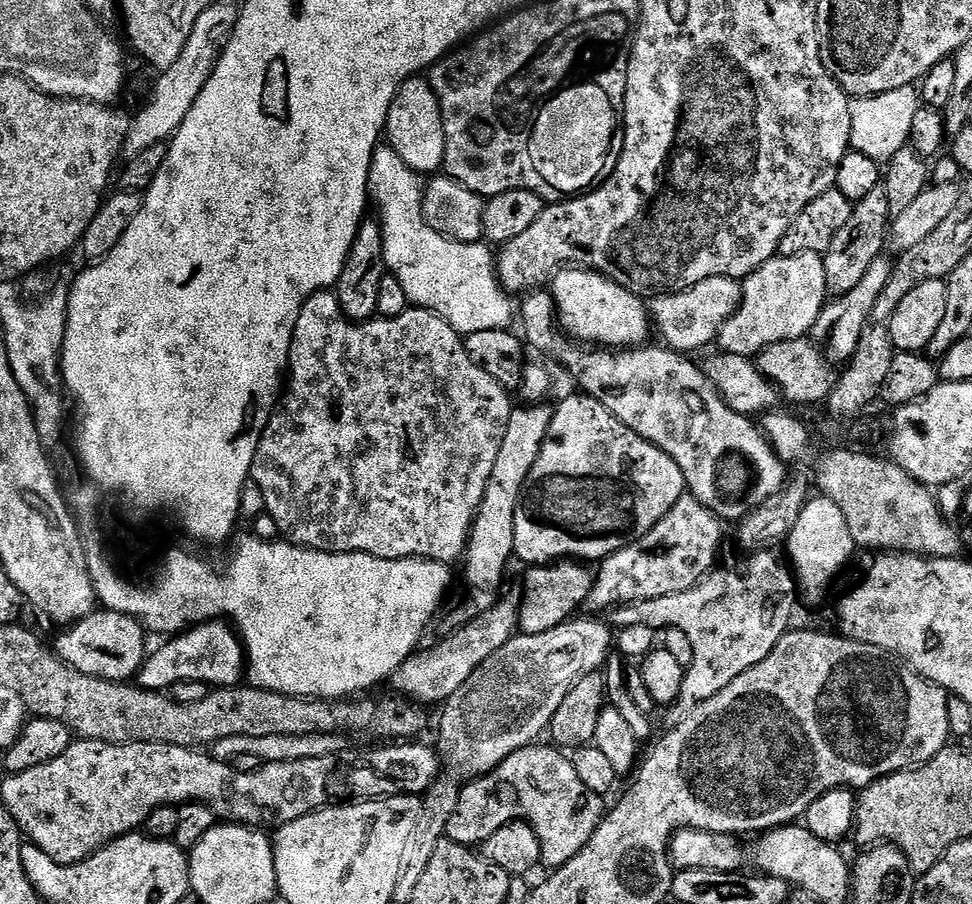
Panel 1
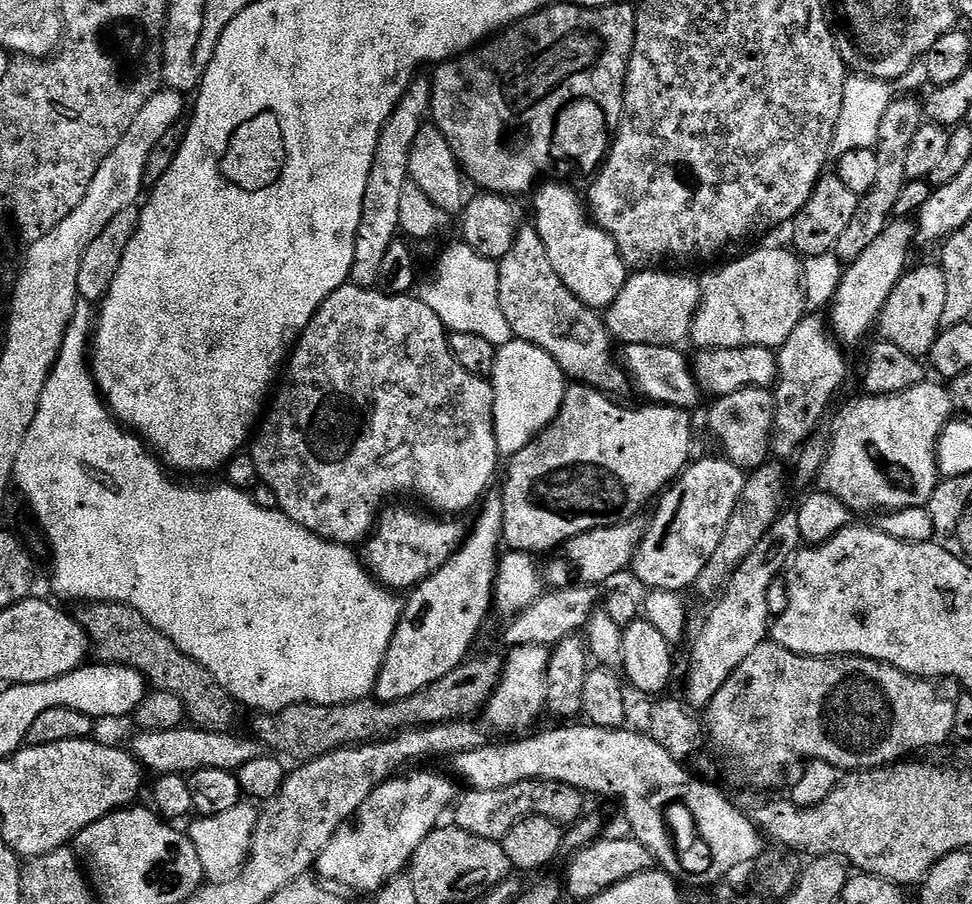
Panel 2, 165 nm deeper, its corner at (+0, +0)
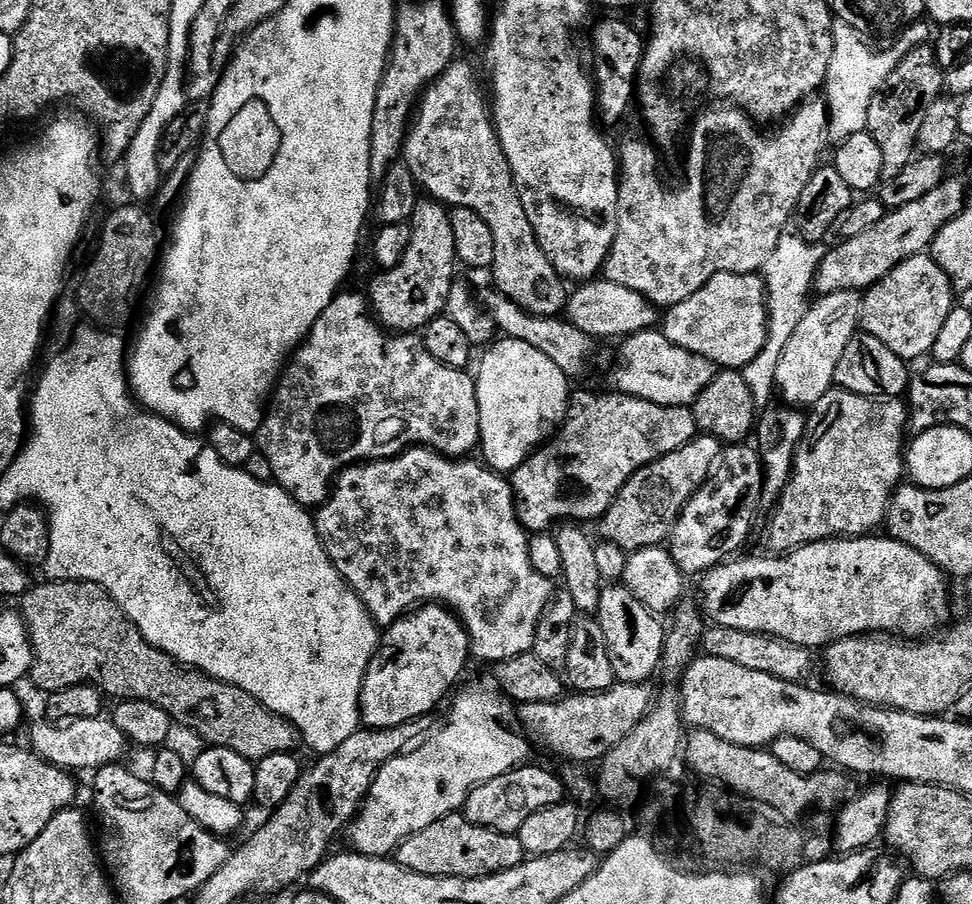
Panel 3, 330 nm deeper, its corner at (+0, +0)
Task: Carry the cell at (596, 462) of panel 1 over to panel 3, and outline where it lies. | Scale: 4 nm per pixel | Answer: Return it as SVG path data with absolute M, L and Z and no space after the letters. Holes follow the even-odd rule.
M615 390L580 392L571 397L564 423L543 446L536 449L522 466L511 473L512 495L516 498L516 516L520 525L532 534L544 534L561 522L599 521L610 510L614 498L642 466L686 446L698 435L691 407L671 408L646 402L642 398L622 396Z

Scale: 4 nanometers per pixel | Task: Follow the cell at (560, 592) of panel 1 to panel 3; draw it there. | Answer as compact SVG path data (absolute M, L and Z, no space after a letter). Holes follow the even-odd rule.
M698 434L686 446L639 468L622 486L618 498L598 521L601 541L611 541L631 554L644 547L663 545L690 498L707 482L722 456L722 444L714 436Z

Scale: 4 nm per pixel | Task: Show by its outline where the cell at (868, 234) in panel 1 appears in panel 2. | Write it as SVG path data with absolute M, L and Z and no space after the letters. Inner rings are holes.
M904 94L892 100L890 106L886 106L886 112L882 114L881 125L878 126L878 138L874 149L878 158L878 179L874 186L865 196L860 197L858 210L854 210L854 219L850 226L846 226L846 231L842 233L842 238L838 238L834 253L841 262L851 262L858 259L866 251L866 246L882 234L882 230L887 226L889 220L893 219L892 211L898 202L898 194L902 194L905 186L904 175L906 174L906 150L910 142L914 142L914 134L918 134L920 125L925 119L921 101L916 101L911 95Z

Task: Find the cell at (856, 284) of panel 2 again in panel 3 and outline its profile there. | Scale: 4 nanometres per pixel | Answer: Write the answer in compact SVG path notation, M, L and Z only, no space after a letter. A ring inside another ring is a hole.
M835 292L829 296L820 296L809 307L778 363L775 391L779 399L784 399L781 401L785 405L804 410L807 404L808 407L814 406L827 392L832 391L836 383L838 362L842 362L846 346L850 346L861 327L861 307L860 292Z

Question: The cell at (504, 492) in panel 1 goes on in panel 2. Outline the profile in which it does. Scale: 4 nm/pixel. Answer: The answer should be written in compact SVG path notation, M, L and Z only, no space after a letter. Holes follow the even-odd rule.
M485 495L482 507L475 513L476 521L472 528L467 529L463 544L441 566L433 576L423 580L415 588L411 589L412 596L403 605L400 621L394 630L394 638L386 650L386 658L380 667L380 673L376 679L375 699L382 704L389 704L402 698L410 698L410 694L418 694L430 682L438 682L438 678L446 678L450 670L454 670L459 664L469 659L472 643L484 624L484 619L494 608L494 593L496 591L496 570L500 567L502 555L502 541L504 539L504 498L503 495Z

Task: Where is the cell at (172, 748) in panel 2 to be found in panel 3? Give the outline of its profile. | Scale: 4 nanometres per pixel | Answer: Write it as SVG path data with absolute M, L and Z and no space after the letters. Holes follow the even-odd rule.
M82 718L81 720L66 720L63 722L43 722L32 728L31 751L40 759L55 768L77 770L76 768L92 768L99 770L107 764L120 764L124 751L130 748L127 738L114 726L111 718Z

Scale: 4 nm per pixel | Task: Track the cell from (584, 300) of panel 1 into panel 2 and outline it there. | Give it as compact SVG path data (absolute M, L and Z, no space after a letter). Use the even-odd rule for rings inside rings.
M544 182L535 189L536 233L546 246L546 254L565 286L593 310L606 310L618 298L622 286L627 282L630 268L623 259L600 260L600 252L616 252L616 244L610 236L596 226L585 201L572 188L564 184Z

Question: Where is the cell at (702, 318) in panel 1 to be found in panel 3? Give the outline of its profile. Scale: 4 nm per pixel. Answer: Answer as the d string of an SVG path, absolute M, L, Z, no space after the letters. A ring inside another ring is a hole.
M593 279L579 285L576 293L566 300L566 319L578 330L582 330L589 338L596 336L617 336L623 338L636 332L647 332L658 324L658 308L642 294L630 290L613 280Z

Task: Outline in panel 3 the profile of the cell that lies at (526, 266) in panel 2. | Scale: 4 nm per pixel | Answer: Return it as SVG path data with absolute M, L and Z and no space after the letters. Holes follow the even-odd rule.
M463 58L453 60L448 69L436 77L419 97L414 119L404 138L402 163L409 168L415 183L423 191L424 188L428 191L425 193L431 199L452 208L467 206L474 210L474 214L478 214L478 218L482 218L482 222L486 222L490 234L494 236L494 262L490 275L496 279L495 287L505 298L514 301L523 312L531 312L534 316L559 317L565 311L565 281L536 241L530 218L526 218L526 210L512 181L510 162L506 162L506 154L496 137L489 101L485 93L484 96L480 93L475 70Z

